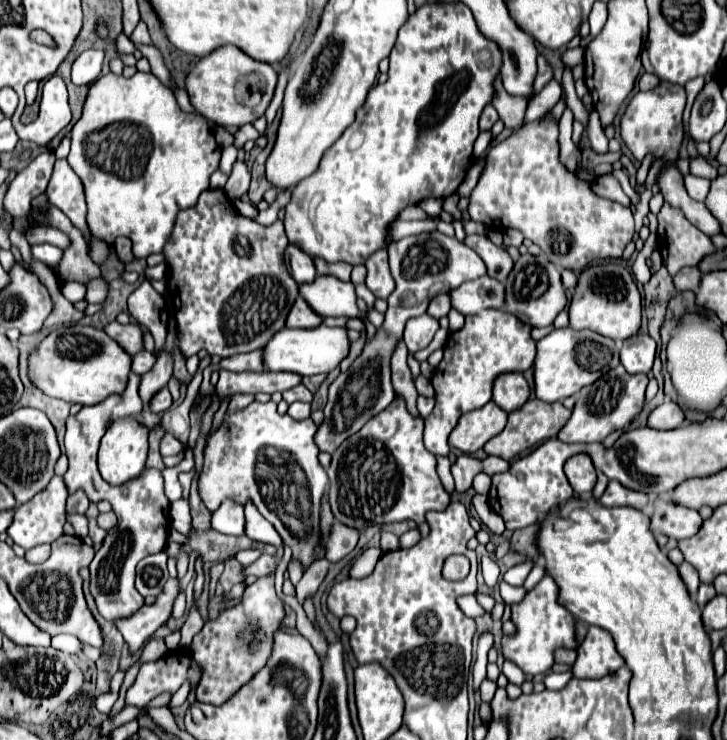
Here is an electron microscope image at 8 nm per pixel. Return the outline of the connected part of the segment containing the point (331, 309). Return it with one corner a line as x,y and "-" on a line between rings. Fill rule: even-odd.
317,276
315,282
299,286
299,294
321,316
359,318
366,327
366,342
374,337
376,328
367,320
368,312
362,312
357,308
357,294
351,282
339,282
337,278

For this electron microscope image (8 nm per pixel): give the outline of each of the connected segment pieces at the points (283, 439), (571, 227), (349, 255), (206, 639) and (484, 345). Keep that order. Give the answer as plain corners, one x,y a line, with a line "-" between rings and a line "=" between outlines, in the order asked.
251,402
245,410
225,416
217,434
209,436
205,466
199,476
201,498
211,512
225,498
237,498
243,504
251,498
305,568
323,556
315,554
315,542
319,542
319,502
327,486
327,474
317,460
315,432
317,424
311,418
293,420
289,414
277,414
273,402
=
551,112
543,114
539,120
525,124
507,140
497,144
487,152
483,172
479,176
477,186
469,196
469,216
475,222
485,224
493,230
509,230
517,228
537,244
557,270
571,270
575,274
583,272
595,260
619,260
623,250
633,240
633,212
617,202
597,196
591,190
591,182
581,180
575,172
567,170
567,166
559,158
559,122
=
435,2
421,6
399,28
389,60
387,82
371,88
355,122
323,156
315,176
293,188
291,202
285,208
283,222
289,242
325,262
365,264
371,254
389,246
389,230
407,206
415,206
425,198
447,198
457,192
473,164
473,142
479,134
477,122
481,110
493,98
493,78
499,74
501,52
477,30
475,18
463,2
=
259,578
255,584
247,586
239,604
223,608
215,620
205,622
203,630
191,642
191,654
195,662
203,666
203,678
197,686
197,700
221,706
225,704
239,688
251,682
251,678
265,668
271,658
273,638
279,632
285,618
285,608
279,596
275,594
273,578
=
485,308
473,316
465,316
461,330
451,332
439,366
431,376
435,388
435,410
425,418
425,448
435,456
449,456
451,448
447,436
457,424
459,416
483,408
493,396
493,382
507,372
525,372
533,366
537,342
531,338
531,324
521,322
505,310

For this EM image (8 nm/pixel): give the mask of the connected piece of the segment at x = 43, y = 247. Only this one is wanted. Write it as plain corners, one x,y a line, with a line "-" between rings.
39,244
39,246
31,246
31,256
33,260
39,260
39,262
45,262
47,266
57,266
59,260
61,260
61,254
63,250
57,248
57,246
51,246
51,244

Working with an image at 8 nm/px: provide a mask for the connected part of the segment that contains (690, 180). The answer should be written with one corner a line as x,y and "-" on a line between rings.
687,174
683,180
685,180
685,190
687,190
687,194
689,194
693,200
705,200
705,198
707,198
711,180
699,178
699,176
691,176
691,174

